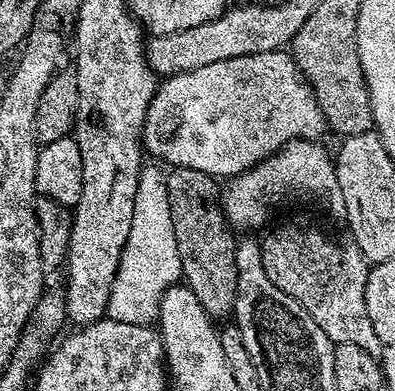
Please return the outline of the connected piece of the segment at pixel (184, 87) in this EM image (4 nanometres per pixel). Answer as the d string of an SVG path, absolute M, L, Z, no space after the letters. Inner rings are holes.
M280 49L219 60L217 64L204 64L204 68L192 68L192 72L163 77L157 83L154 99L146 112L141 140L145 153L167 162L167 167L196 168L196 172L210 174L215 180L229 180L250 170L257 162L263 162L281 146L299 140L321 139L321 134L327 130L312 88L298 71L293 57Z

